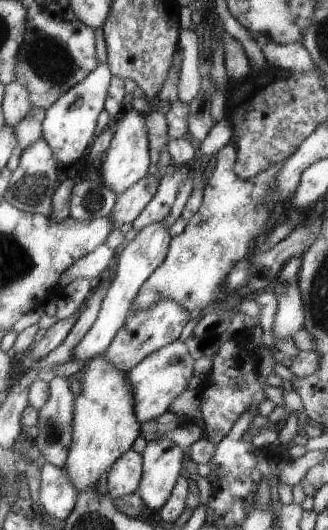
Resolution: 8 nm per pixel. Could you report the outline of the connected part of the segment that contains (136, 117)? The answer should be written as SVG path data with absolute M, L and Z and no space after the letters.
M127 106L120 119L116 121L116 131L106 149L106 159L101 163L102 167L99 172L101 181L110 191L114 191L119 196L147 175L150 163L148 129L144 123L144 112L134 111L131 106Z

